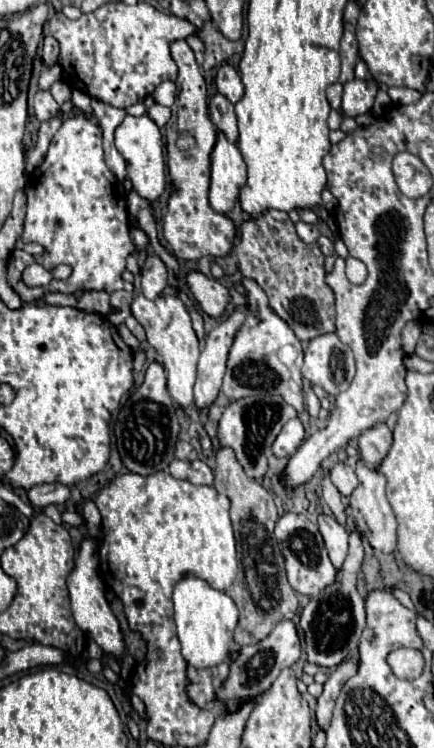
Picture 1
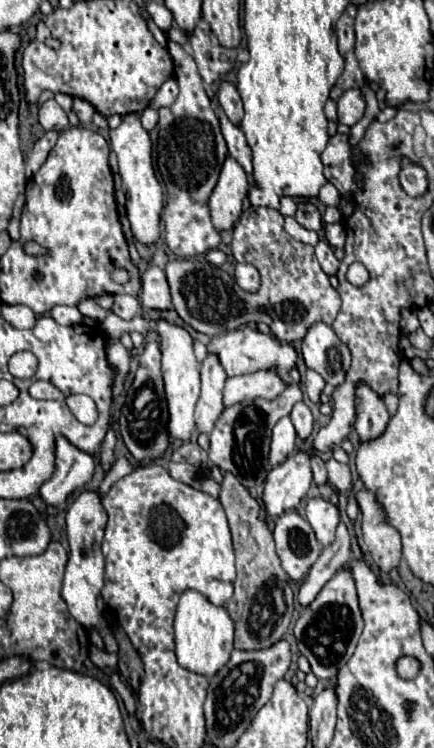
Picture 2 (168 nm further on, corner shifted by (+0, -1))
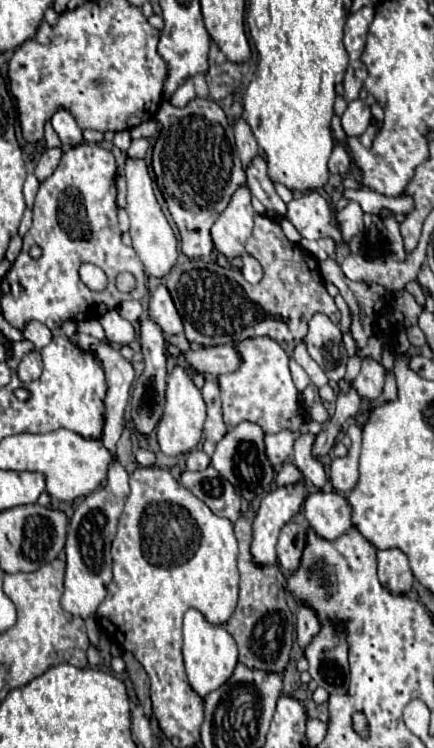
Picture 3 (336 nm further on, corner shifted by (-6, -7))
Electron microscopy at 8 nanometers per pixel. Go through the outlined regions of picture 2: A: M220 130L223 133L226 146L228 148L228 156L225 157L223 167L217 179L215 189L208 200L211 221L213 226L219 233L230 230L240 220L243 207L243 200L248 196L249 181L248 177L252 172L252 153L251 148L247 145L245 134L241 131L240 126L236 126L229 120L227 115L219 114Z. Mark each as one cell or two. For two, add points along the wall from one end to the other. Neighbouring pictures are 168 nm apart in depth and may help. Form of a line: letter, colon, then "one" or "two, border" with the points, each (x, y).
A: two, border (228, 155), (243, 168), (248, 176)

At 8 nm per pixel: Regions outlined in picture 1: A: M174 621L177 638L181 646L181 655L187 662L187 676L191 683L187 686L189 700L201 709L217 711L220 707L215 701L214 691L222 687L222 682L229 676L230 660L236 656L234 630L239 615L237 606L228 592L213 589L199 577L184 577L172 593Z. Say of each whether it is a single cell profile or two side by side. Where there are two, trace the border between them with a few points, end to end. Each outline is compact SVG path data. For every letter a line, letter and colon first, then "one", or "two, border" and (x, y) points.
A: two, border (234, 650), (223, 662), (215, 666), (209, 668), (188, 666)

